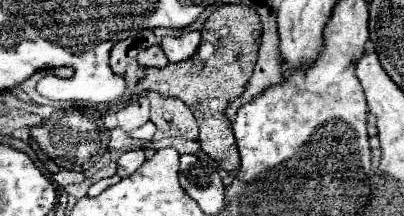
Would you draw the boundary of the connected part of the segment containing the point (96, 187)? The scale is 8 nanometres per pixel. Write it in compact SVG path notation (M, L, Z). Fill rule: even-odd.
M112 176L112 178L104 178L104 180L98 180L96 184L92 184L90 186L90 190L88 190L88 196L98 196L98 194L102 194L108 186L112 186L112 184L116 184L120 178L118 176Z

